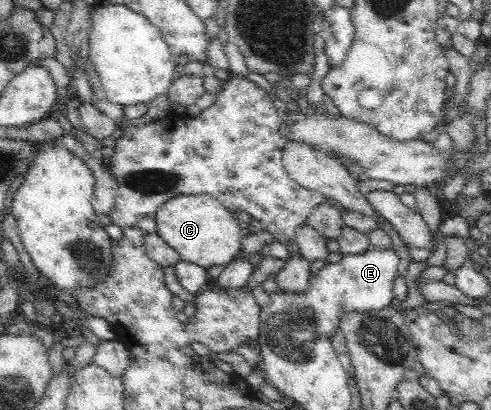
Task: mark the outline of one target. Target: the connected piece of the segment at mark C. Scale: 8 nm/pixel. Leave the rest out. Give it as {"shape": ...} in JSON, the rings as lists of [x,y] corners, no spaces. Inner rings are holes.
{"shape":[[[179,195],[160,205],[155,214],[157,232],[178,252],[179,259],[202,267],[226,265],[239,253],[239,221],[214,197]]]}

